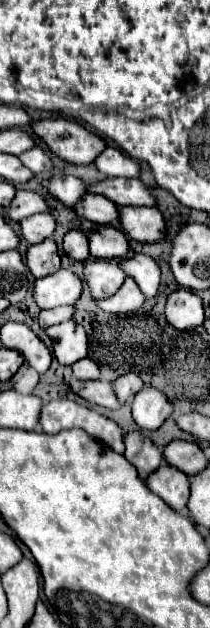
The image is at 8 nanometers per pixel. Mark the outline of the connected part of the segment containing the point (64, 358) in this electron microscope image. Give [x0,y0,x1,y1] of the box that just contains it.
[45,320,89,366]

